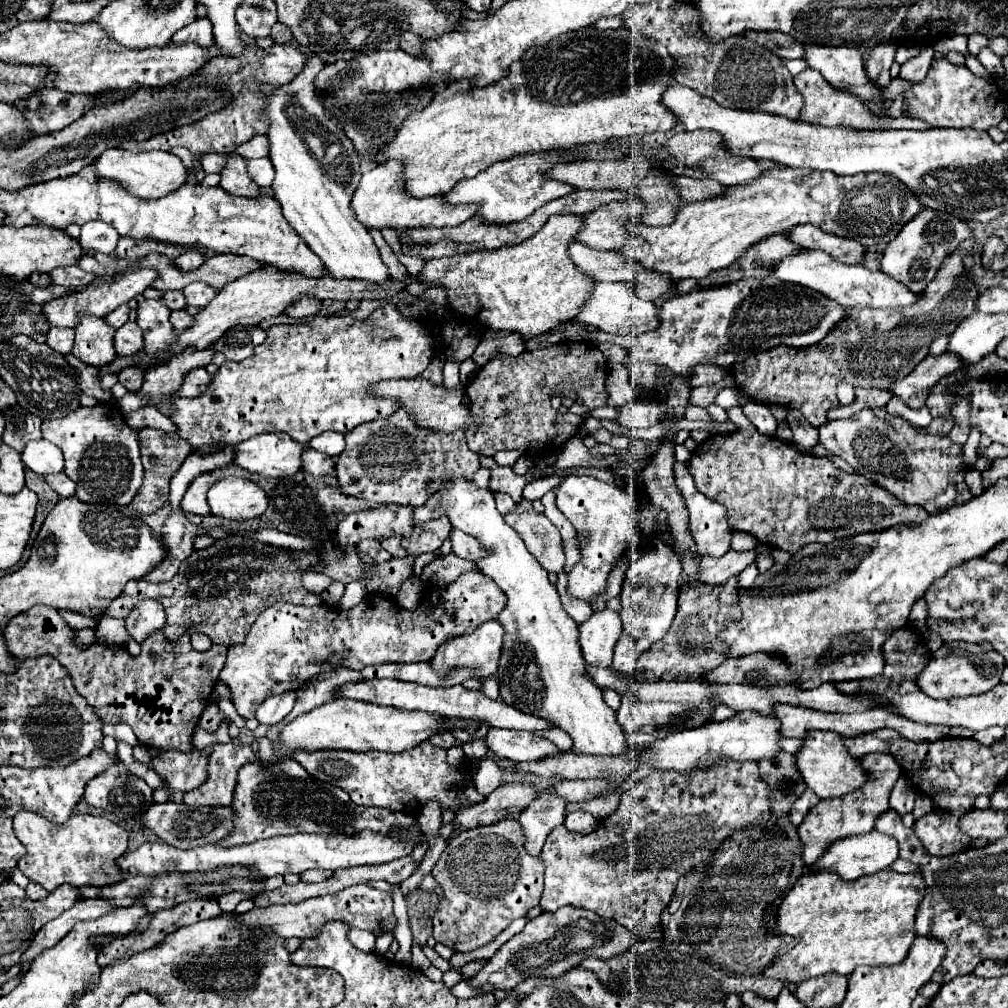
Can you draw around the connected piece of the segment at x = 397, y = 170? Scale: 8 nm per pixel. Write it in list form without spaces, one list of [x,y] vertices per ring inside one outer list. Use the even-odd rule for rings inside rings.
[[[379,163],[371,171],[363,173],[361,183],[353,195],[351,207],[365,227],[397,227],[397,229],[413,229],[413,227],[447,227],[459,225],[473,217],[473,207],[453,207],[445,203],[445,195],[433,195],[425,199],[413,199],[413,195],[405,195],[405,177],[401,171],[401,163]]]

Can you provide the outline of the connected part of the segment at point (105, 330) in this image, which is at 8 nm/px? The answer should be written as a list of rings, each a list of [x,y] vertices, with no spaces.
[[[87,315],[75,327],[75,345],[71,353],[85,365],[103,367],[109,359],[117,357],[113,347],[115,331],[117,329],[109,327],[101,317]]]

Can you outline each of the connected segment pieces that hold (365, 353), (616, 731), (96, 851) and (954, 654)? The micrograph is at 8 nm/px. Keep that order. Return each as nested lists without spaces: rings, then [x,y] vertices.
[[[391,303],[375,309],[365,321],[359,321],[355,317],[313,317],[313,325],[273,325],[271,329],[267,329],[267,339],[263,345],[257,347],[255,355],[245,359],[245,361],[225,361],[219,369],[219,373],[213,377],[209,389],[205,395],[197,397],[197,399],[187,399],[187,397],[179,397],[175,401],[175,413],[171,415],[171,419],[175,421],[177,425],[177,433],[179,437],[183,437],[185,441],[189,441],[193,445],[193,449],[201,449],[201,451],[213,451],[213,445],[237,445],[245,439],[251,439],[253,435],[261,435],[261,433],[287,433],[291,439],[299,441],[299,443],[309,443],[315,435],[321,435],[325,431],[339,431],[339,433],[347,433],[351,429],[355,429],[357,425],[361,423],[367,423],[367,421],[373,421],[373,419],[383,419],[383,417],[389,417],[393,415],[401,405],[397,401],[391,401],[391,399],[381,399],[381,397],[374,398],[372,395],[367,394],[367,387],[373,385],[373,383],[379,383],[379,381],[385,381],[385,379],[409,379],[409,377],[417,377],[425,371],[425,367],[429,365],[433,353],[435,353],[435,340],[441,337],[442,326],[439,325],[435,318],[432,318],[434,322],[434,330],[432,324],[428,321],[421,323],[419,319],[407,319],[399,313],[399,309]]]
[[[467,479],[453,481],[443,491],[431,495],[425,505],[413,509],[413,525],[421,525],[441,515],[447,515],[455,529],[473,535],[481,547],[489,551],[489,557],[477,561],[477,565],[481,573],[491,577],[509,597],[505,611],[497,617],[497,621],[505,627],[497,671],[501,699],[519,711],[549,719],[549,723],[567,731],[573,739],[573,753],[627,753],[627,735],[619,727],[615,711],[607,707],[601,689],[593,683],[593,679],[585,679],[581,675],[585,659],[581,655],[577,623],[563,609],[555,585],[547,579],[547,571],[495,509],[493,493],[489,489],[477,489]]]
[[[21,811],[13,819],[13,829],[27,849],[27,855],[17,865],[19,871],[47,891],[53,891],[63,883],[73,887],[105,887],[125,879],[123,871],[117,867],[117,859],[127,851],[127,831],[105,817],[73,813],[67,823],[53,825],[37,813]]]
[[[943,643],[937,653],[931,655],[931,661],[919,675],[917,685],[921,691],[935,699],[951,699],[951,697],[969,697],[991,691],[997,683],[1001,683],[1001,673],[1005,669],[1005,659],[993,649],[985,649],[977,643]]]

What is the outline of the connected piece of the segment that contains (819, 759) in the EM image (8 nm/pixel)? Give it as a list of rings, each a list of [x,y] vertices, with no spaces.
[[[809,731],[805,737],[805,747],[795,755],[795,759],[797,759],[797,769],[801,771],[807,787],[813,789],[821,799],[847,795],[849,791],[855,791],[857,787],[869,781],[865,771],[861,771],[859,759],[851,757],[847,747],[843,745],[843,737],[837,733]]]

